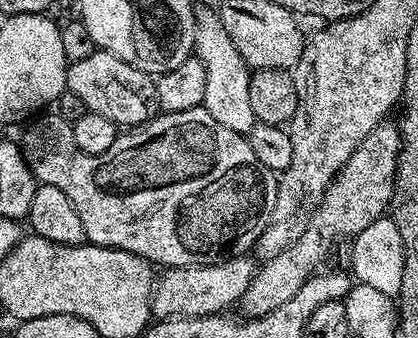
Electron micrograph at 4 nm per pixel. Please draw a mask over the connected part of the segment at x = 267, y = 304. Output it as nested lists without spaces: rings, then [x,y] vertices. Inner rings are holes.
[[[395,123],[380,124],[370,130],[366,138],[362,138],[358,150],[350,154],[350,158],[332,179],[332,185],[325,190],[324,201],[314,210],[310,226],[306,226],[306,234],[302,234],[294,246],[286,246],[278,258],[270,258],[257,267],[238,305],[245,317],[270,314],[270,310],[276,310],[282,306],[282,302],[290,302],[290,298],[302,290],[308,277],[321,267],[319,264],[331,254],[332,244],[362,234],[370,222],[381,219],[389,211],[399,153],[400,130]]]

